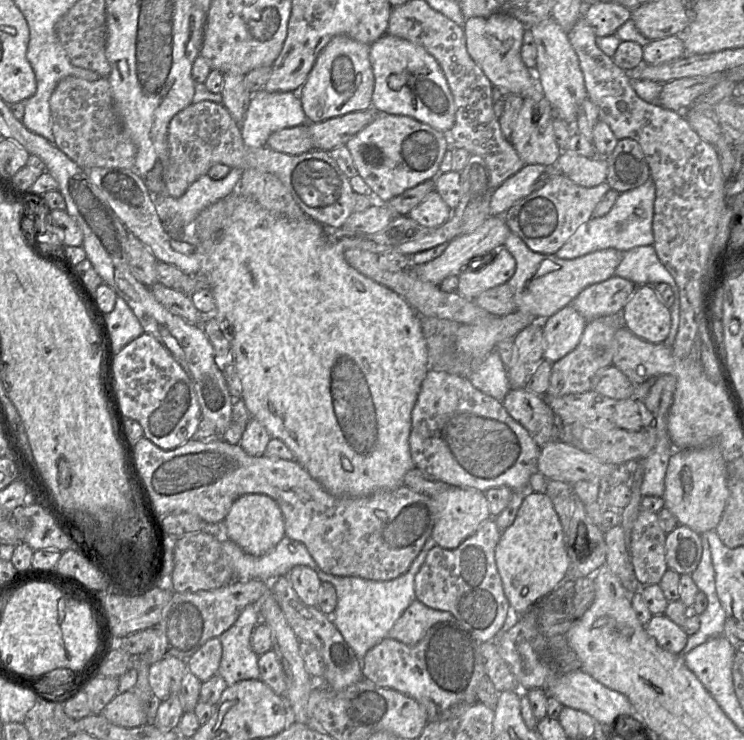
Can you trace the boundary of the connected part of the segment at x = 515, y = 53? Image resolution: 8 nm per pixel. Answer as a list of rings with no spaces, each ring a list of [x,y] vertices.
[[[501,13],[490,16],[471,17],[465,20],[463,30],[466,37],[466,49],[473,61],[482,69],[493,86],[505,89],[509,93],[517,94],[522,98],[530,97],[535,101],[545,98],[541,84],[533,70],[529,70],[521,59],[521,46],[525,26],[518,19]]]

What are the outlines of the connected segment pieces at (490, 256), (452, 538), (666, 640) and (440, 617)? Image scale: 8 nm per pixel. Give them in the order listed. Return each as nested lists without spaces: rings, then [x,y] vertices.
[[[505,249],[490,250],[482,259],[476,260],[474,270],[461,272],[457,293],[474,300],[483,291],[508,282],[516,269],[513,256]]]
[[[450,487],[430,497],[436,507],[436,521],[430,537],[436,546],[444,549],[456,549],[491,517],[485,493],[475,489]]]
[[[665,615],[652,616],[645,630],[662,649],[672,654],[681,654],[687,643],[688,635],[682,627]]]
[[[415,599],[395,622],[387,638],[408,646],[415,645],[433,625],[453,618],[450,613],[431,609]]]

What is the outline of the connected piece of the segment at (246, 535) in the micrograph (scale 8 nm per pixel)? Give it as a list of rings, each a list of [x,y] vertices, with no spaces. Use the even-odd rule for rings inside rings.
[[[245,494],[236,499],[224,518],[223,525],[225,536],[253,556],[270,552],[285,536],[280,507],[275,500],[263,494]]]

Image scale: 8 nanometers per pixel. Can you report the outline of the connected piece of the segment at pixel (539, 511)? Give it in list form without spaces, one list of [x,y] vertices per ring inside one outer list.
[[[530,489],[524,494],[513,524],[501,532],[495,548],[495,562],[509,606],[520,617],[558,588],[568,572],[569,558],[565,534],[545,492]]]

